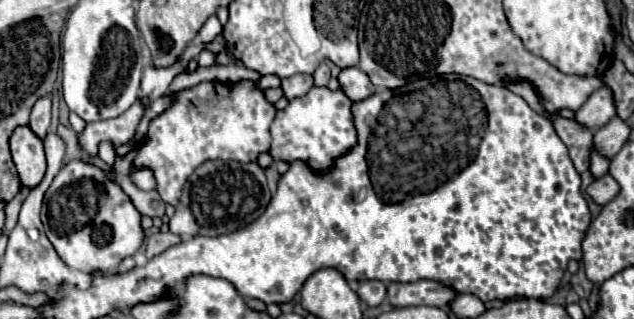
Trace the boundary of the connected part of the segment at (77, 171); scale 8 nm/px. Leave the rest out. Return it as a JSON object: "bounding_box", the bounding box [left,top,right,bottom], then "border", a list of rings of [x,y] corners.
{"bounding_box":[42,161,144,273],"border":[[[72,161],[56,175],[44,195],[42,223],[58,257],[84,273],[116,271],[120,261],[134,255],[144,239],[140,213],[132,201],[104,171],[84,161]]]}

